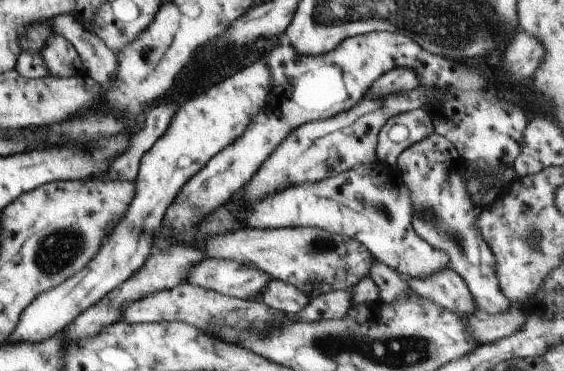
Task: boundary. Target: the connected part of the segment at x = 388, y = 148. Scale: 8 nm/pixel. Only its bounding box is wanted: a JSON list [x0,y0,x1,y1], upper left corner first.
[376,109,434,170]

